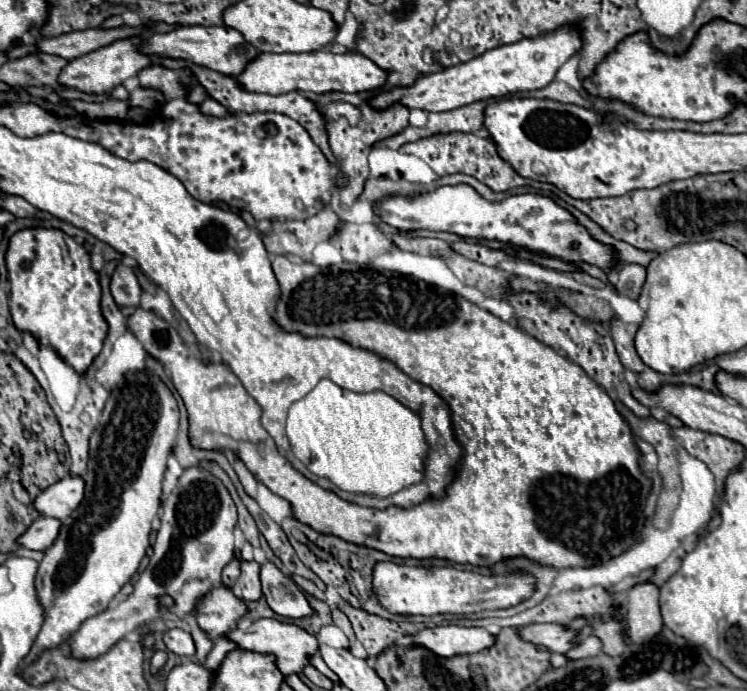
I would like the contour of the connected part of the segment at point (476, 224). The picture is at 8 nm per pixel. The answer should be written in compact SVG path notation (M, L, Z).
M456 185L456 187L438 187L436 191L418 195L414 199L388 197L386 201L378 203L374 211L382 217L384 223L398 227L398 229L428 229L428 231L448 231L460 237L484 237L490 241L504 241L504 243L514 243L514 245L520 245L532 251L542 251L562 261L586 261L586 263L598 265L602 271L608 271L612 267L612 249L608 245L594 241L586 233L586 229L578 225L576 219L566 209L558 207L552 199L542 197L542 195L512 195L500 203L490 203L482 199L472 187Z

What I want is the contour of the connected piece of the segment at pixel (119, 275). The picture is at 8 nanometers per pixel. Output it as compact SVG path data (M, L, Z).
M124 265L116 267L112 281L110 281L110 291L112 291L112 297L116 299L116 303L120 303L120 307L124 307L124 309L138 307L138 303L140 303L142 289L130 267L124 267Z

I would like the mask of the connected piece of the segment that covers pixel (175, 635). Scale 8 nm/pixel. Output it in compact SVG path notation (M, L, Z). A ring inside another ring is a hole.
M168 629L164 635L162 635L166 647L176 653L176 655L194 655L194 645L192 645L192 637L190 633L182 631L182 629Z

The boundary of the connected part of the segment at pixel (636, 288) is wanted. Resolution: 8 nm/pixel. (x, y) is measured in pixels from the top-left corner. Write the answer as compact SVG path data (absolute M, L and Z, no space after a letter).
M624 265L618 271L618 281L614 283L616 293L636 301L638 295L640 295L640 287L644 285L644 277L646 277L644 267L640 267L640 265Z

